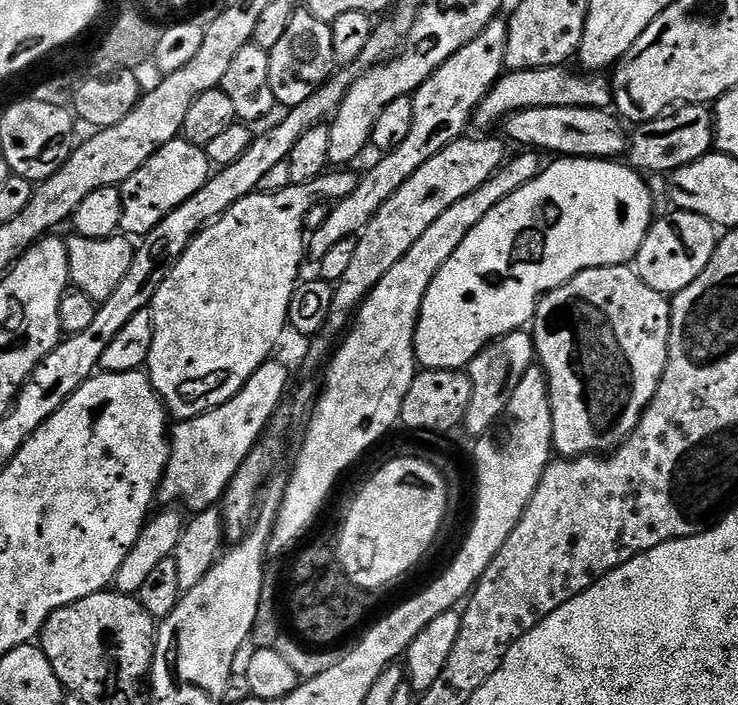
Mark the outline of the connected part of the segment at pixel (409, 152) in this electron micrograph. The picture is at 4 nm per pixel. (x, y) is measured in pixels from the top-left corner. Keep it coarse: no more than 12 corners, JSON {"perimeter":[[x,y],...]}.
{"perimeter":[[497,18],[411,97],[406,142],[331,205],[306,252],[359,237],[434,154],[461,139],[506,71]]}

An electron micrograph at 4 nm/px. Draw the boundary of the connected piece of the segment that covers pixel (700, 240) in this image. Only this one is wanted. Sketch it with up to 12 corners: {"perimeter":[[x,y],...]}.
{"perimeter":[[698,213],[659,217],[634,261],[669,298],[706,270],[718,228]]}

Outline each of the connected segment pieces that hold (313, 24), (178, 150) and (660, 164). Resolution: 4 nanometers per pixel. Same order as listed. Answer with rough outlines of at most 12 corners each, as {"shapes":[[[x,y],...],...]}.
{"shapes":[[[298,10],[268,53],[270,90],[297,108],[337,71],[332,26]],[[177,138],[124,184],[120,232],[143,238],[214,174]],[[689,104],[641,124],[626,153],[671,174],[713,151],[711,107]]]}

